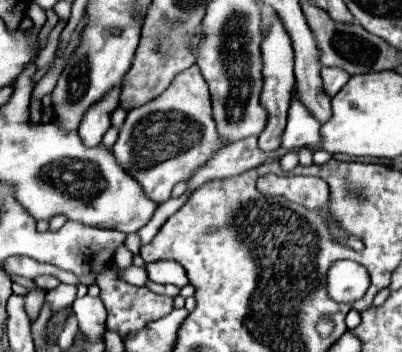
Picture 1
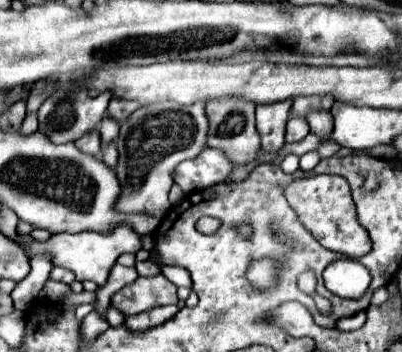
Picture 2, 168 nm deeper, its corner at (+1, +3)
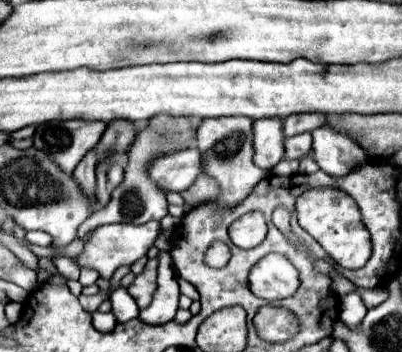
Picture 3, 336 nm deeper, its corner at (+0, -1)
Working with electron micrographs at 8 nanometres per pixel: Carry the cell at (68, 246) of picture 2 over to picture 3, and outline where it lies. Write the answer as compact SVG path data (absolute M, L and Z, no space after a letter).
M150 221L150 223L144 223L144 225L130 225L130 223L102 225L102 227L90 231L90 237L84 243L84 251L80 255L76 255L74 261L76 261L78 267L90 267L90 269L98 271L102 279L110 281L114 271L120 265L132 265L134 261L144 257L148 253L148 249L154 245L154 239L158 237L158 233L160 233L158 221Z

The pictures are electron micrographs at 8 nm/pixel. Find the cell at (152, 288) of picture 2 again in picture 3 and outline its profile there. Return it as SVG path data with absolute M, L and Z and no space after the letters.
M148 259L146 269L128 287L128 293L138 303L138 309L146 309L152 303L156 291L156 275L158 275L158 259Z

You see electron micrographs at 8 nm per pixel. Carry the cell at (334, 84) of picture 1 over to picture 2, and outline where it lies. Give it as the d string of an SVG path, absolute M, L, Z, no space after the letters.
M297 97L297 101L293 101L291 113L295 117L307 117L311 111L329 111L333 105L333 97Z

